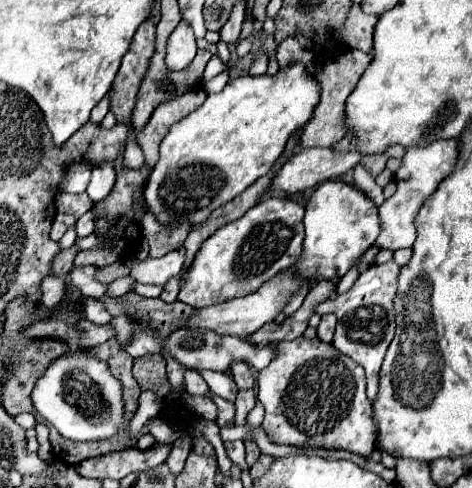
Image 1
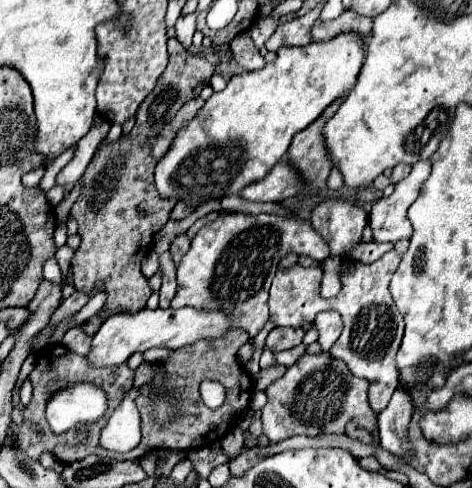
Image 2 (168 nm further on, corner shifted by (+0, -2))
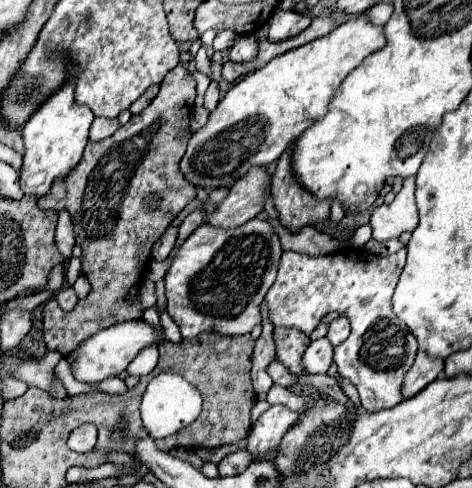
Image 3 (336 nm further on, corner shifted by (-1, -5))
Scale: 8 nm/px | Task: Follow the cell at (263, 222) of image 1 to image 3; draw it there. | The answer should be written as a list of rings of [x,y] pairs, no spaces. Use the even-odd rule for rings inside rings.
[[[252,218],[236,228],[214,228],[212,224],[198,226],[192,236],[180,246],[178,254],[168,268],[166,282],[166,298],[168,298],[168,314],[178,324],[184,338],[192,338],[204,330],[212,330],[224,336],[238,336],[252,332],[254,326],[262,324],[260,304],[268,292],[268,288],[276,280],[278,260],[282,248],[280,238],[274,226],[264,218]]]

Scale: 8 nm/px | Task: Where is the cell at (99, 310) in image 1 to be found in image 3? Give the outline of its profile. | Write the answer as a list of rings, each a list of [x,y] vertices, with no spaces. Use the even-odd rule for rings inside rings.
[[[126,320],[120,324],[114,324],[110,328],[104,328],[100,332],[96,332],[96,336],[90,336],[84,344],[80,344],[80,348],[74,352],[78,354],[78,360],[74,362],[72,374],[76,380],[80,382],[98,382],[110,376],[118,376],[120,372],[124,372],[128,368],[128,364],[136,358],[136,354],[148,346],[160,346],[166,342],[164,330],[162,328],[154,328],[150,326],[146,320]]]

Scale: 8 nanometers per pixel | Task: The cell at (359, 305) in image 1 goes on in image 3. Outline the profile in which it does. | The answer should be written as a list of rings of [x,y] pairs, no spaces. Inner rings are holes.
[[[406,248],[382,258],[370,258],[360,250],[342,250],[316,258],[284,252],[278,278],[264,298],[272,326],[298,328],[310,334],[330,312],[344,314],[350,320],[352,332],[346,342],[334,348],[334,362],[338,364],[340,376],[356,386],[362,406],[368,412],[400,404],[404,372],[408,372],[416,358],[416,338],[392,312],[392,294],[404,264]]]

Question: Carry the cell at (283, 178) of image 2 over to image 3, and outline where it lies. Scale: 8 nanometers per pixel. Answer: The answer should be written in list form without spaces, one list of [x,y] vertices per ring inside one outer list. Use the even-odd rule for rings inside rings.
[[[258,166],[252,168],[246,176],[236,180],[228,198],[208,216],[208,222],[212,226],[234,228],[256,218],[264,210],[264,204],[270,196],[270,186],[272,174]]]

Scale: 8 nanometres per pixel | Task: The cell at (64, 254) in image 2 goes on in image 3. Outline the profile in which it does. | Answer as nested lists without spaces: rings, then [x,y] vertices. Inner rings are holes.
[[[58,264],[52,268],[50,272],[50,278],[48,278],[48,286],[44,290],[52,290],[52,292],[58,292],[60,286],[64,282],[64,264]]]

